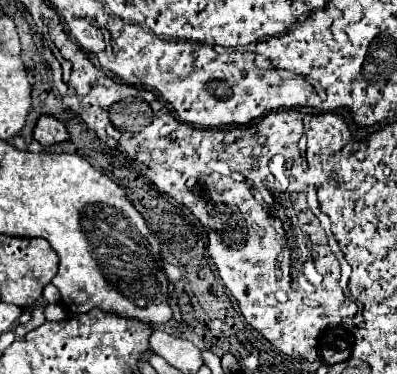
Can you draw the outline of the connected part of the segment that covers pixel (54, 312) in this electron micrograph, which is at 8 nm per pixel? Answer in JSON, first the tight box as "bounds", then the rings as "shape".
{"bounds":[45,304,69,320],"shape":[[[47,304],[45,306],[45,318],[47,320],[63,320],[67,316],[69,316],[69,312],[59,304]]]}

